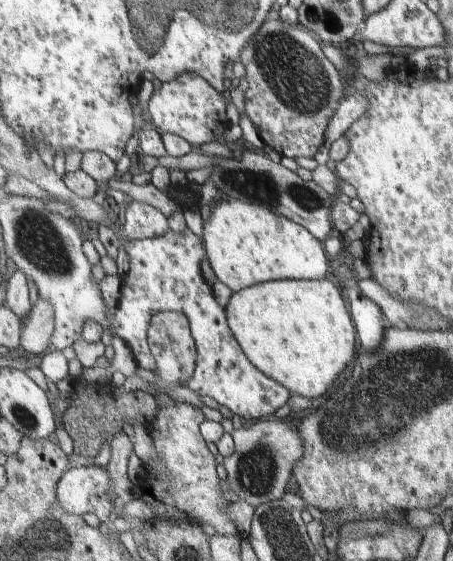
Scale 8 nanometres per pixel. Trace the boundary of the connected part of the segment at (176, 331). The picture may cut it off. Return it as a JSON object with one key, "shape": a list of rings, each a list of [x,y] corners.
{"shape":[[[161,312],[157,314],[151,323],[149,329],[149,349],[153,351],[154,362],[158,364],[157,371],[154,371],[158,377],[158,381],[153,383],[154,386],[158,387],[158,391],[155,395],[164,393],[165,389],[175,387],[178,385],[188,385],[193,373],[198,366],[198,343],[194,338],[194,333],[190,324],[189,316],[183,312]]]}

